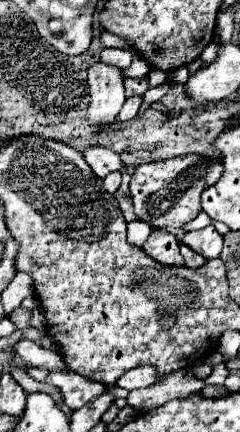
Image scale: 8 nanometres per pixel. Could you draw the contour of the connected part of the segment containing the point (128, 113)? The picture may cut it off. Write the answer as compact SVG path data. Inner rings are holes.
M131 97L131 99L127 99L125 101L125 105L123 105L123 109L121 109L121 113L119 113L119 121L115 123L117 127L123 127L127 121L131 121L135 115L137 115L137 111L139 111L139 105L141 105L141 97Z

